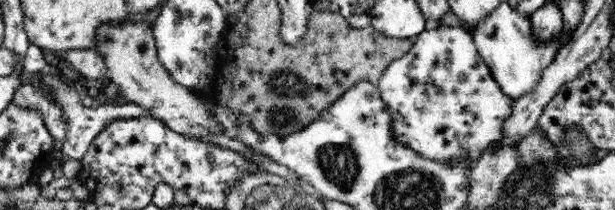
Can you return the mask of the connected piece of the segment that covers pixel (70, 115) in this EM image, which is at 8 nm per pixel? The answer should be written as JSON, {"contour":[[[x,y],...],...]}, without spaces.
{"contour":[[[48,72],[42,79],[31,83],[34,88],[42,90],[42,94],[54,98],[61,109],[63,109],[63,117],[67,119],[67,132],[65,132],[65,138],[63,138],[62,155],[67,155],[69,159],[81,160],[85,157],[88,152],[89,144],[93,142],[93,138],[97,134],[101,134],[107,124],[111,124],[113,120],[127,120],[127,118],[139,118],[148,114],[148,110],[141,108],[141,106],[133,103],[125,103],[124,105],[103,105],[100,104],[98,107],[87,107],[84,106],[80,99],[80,94],[76,92],[74,86],[69,86],[66,82],[62,82],[58,75],[50,75]]]}

